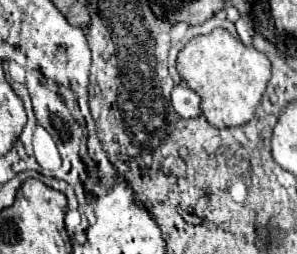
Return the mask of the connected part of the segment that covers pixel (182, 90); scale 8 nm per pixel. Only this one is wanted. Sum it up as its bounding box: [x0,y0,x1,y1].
[171,83,201,119]

